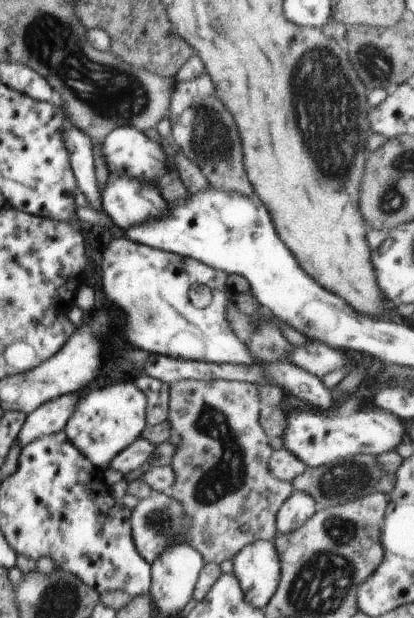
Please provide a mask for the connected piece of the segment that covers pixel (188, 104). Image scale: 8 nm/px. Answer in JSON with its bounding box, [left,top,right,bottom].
[169,74,254,196]

